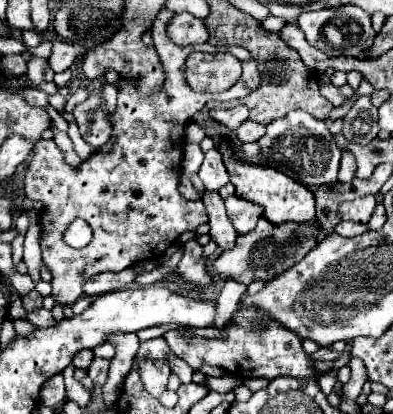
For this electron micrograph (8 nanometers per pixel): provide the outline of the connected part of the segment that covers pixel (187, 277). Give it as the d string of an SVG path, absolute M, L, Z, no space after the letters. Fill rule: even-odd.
M190 240L186 246L184 246L184 254L182 254L182 260L178 262L176 266L176 274L184 280L184 282L190 282L194 286L206 286L212 282L210 274L206 272L206 266L204 266L204 258L202 258L202 246L194 240Z

